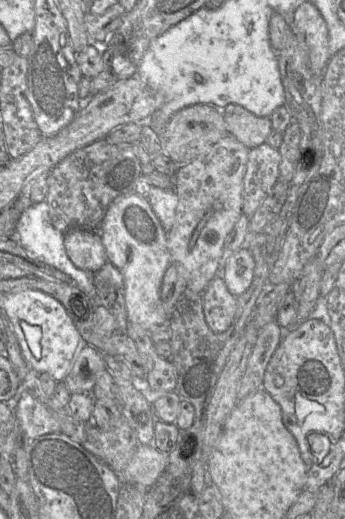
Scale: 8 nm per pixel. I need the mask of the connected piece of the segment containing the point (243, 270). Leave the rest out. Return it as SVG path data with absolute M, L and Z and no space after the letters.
M242 247L227 261L224 270L218 273L227 289L235 297L243 294L251 285L255 262L247 247Z

